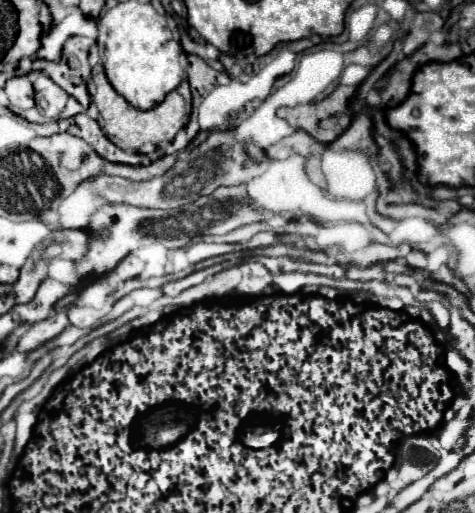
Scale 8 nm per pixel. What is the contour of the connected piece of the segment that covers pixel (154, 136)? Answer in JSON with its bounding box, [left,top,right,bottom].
[92,64,188,150]

